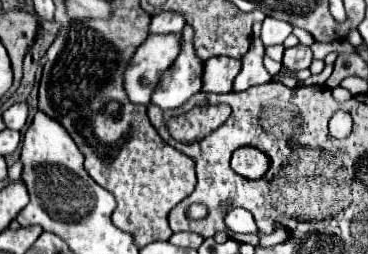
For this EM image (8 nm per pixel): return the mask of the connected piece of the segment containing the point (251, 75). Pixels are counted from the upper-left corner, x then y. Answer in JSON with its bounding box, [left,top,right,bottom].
[241,41,271,91]

